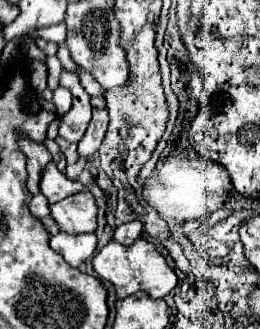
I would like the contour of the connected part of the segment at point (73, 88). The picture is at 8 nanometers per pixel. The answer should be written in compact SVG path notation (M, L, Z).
M63 71L61 87L65 87L73 93L73 109L61 117L59 135L69 143L77 143L85 135L87 123L91 121L91 103L89 103L91 97L87 95L85 87L79 81L79 75L75 75L75 73Z

